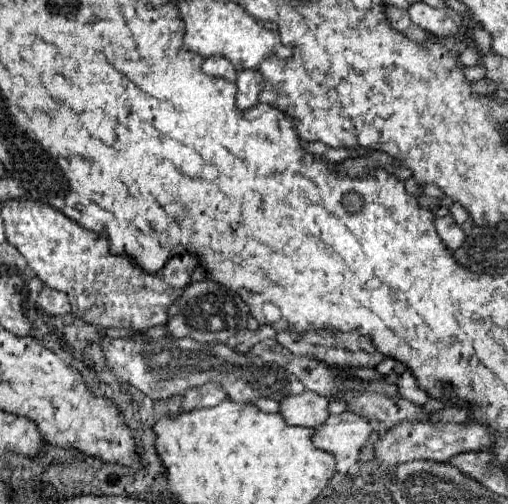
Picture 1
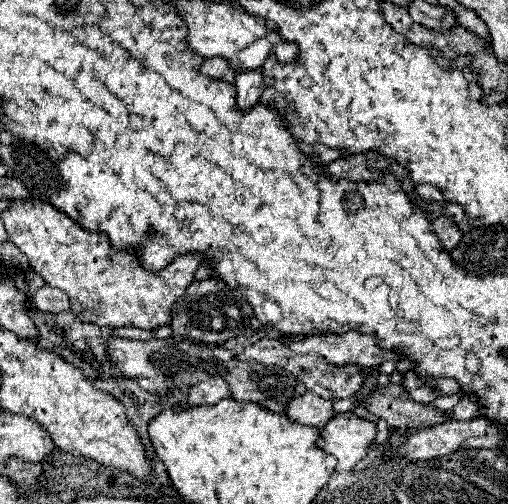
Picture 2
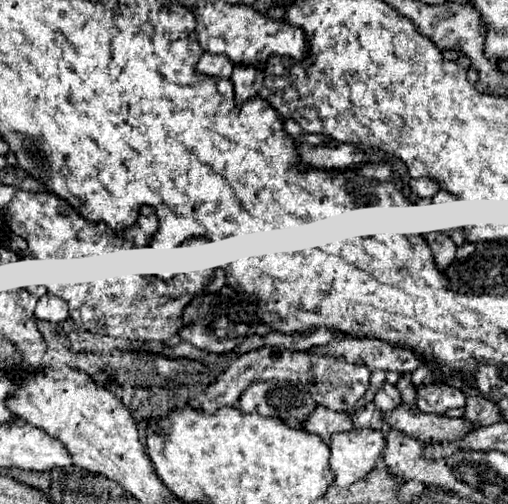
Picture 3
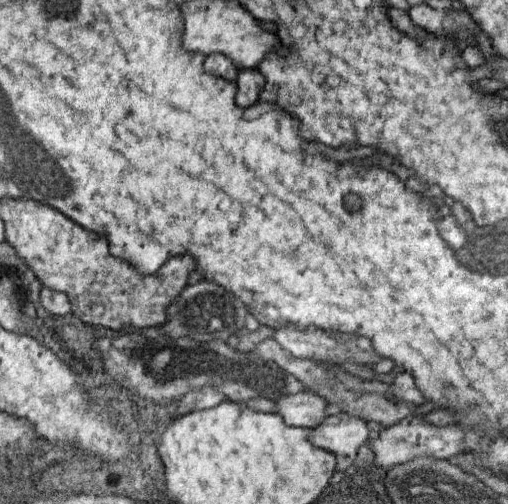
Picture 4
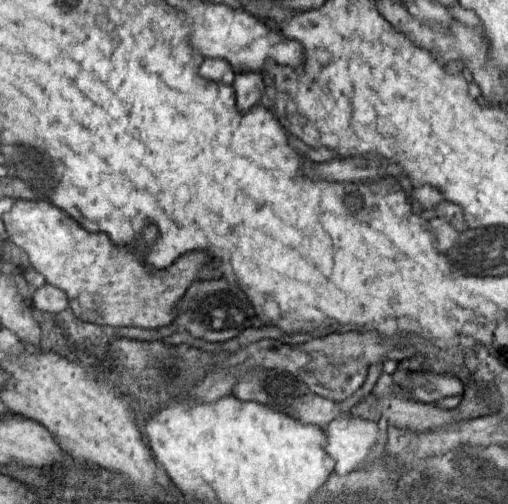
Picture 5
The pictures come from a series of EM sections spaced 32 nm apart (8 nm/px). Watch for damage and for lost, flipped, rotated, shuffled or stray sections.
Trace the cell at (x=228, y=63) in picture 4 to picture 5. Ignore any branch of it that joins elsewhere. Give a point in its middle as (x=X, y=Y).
(x=219, y=71)

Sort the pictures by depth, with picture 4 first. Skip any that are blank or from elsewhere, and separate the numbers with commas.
4, 1, 2, 5, 3

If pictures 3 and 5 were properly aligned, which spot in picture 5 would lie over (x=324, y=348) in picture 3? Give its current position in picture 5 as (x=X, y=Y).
(x=323, y=341)

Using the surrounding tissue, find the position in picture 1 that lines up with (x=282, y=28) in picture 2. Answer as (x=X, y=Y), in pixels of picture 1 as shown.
(x=282, y=28)

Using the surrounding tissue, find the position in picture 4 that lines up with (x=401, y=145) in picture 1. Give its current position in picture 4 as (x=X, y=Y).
(x=401, y=145)

